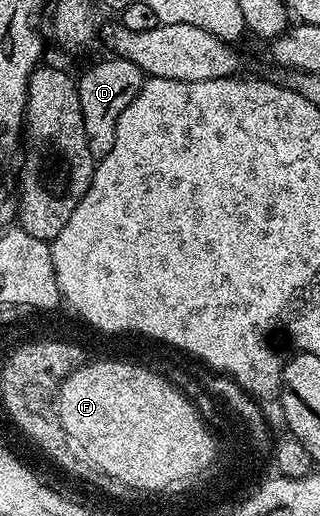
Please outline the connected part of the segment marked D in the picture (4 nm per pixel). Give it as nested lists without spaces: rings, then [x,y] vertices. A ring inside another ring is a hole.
[[[114,55],[108,58],[108,61],[99,61],[92,69],[85,70],[83,78],[80,76],[77,81],[81,115],[85,119],[85,139],[89,139],[89,151],[96,159],[113,151],[113,139],[117,139],[117,119],[121,119],[121,111],[129,107],[145,80],[143,70],[133,62]]]

